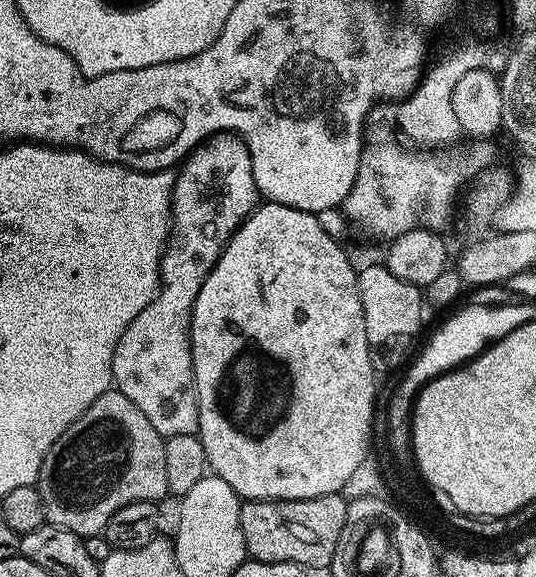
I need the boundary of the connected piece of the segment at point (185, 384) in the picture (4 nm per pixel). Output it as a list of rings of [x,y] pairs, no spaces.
[[[226,131],[211,136],[193,150],[185,165],[186,170],[182,174],[179,172],[174,182],[172,236],[162,258],[162,287],[156,299],[152,299],[152,303],[148,303],[148,307],[144,307],[144,311],[140,311],[140,315],[128,323],[112,355],[112,375],[118,392],[128,395],[128,399],[132,399],[132,403],[136,403],[136,407],[148,415],[148,423],[156,427],[163,439],[198,432],[198,396],[194,390],[190,317],[194,314],[194,304],[203,279],[212,271],[223,247],[229,243],[230,236],[254,212],[260,201],[254,182],[254,166],[248,160],[246,143],[241,136]]]

